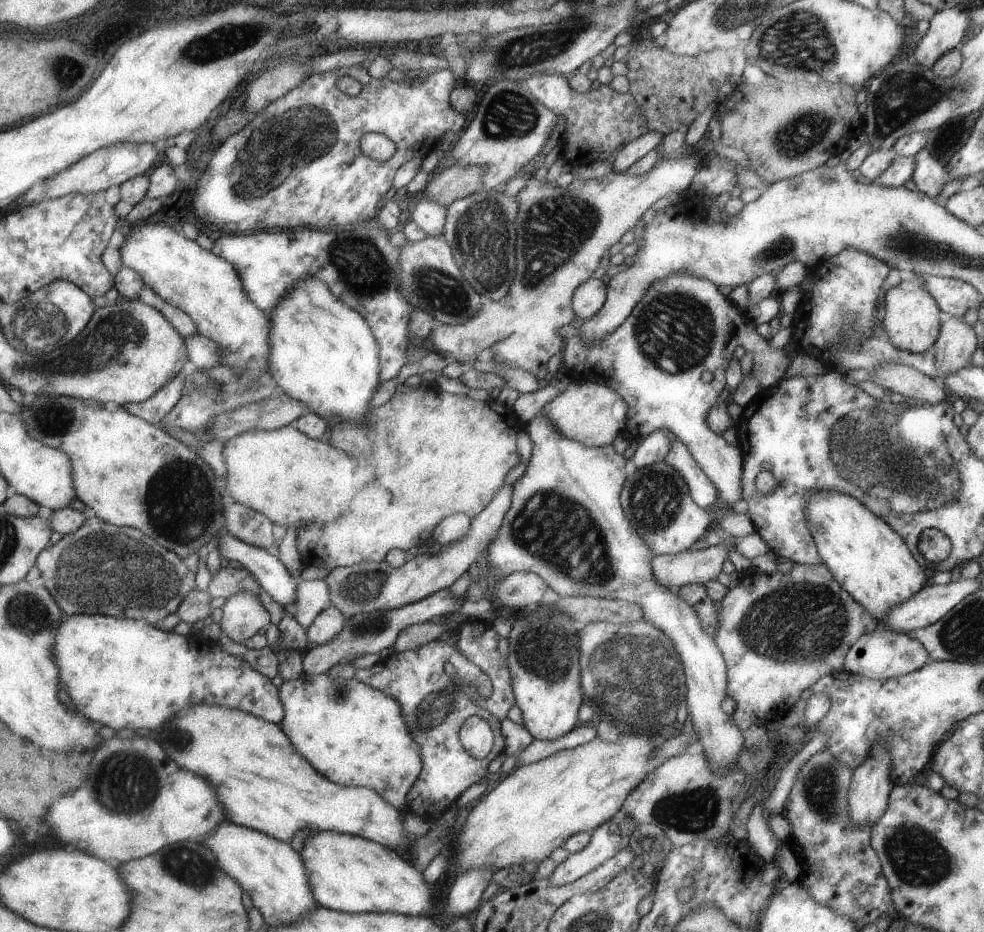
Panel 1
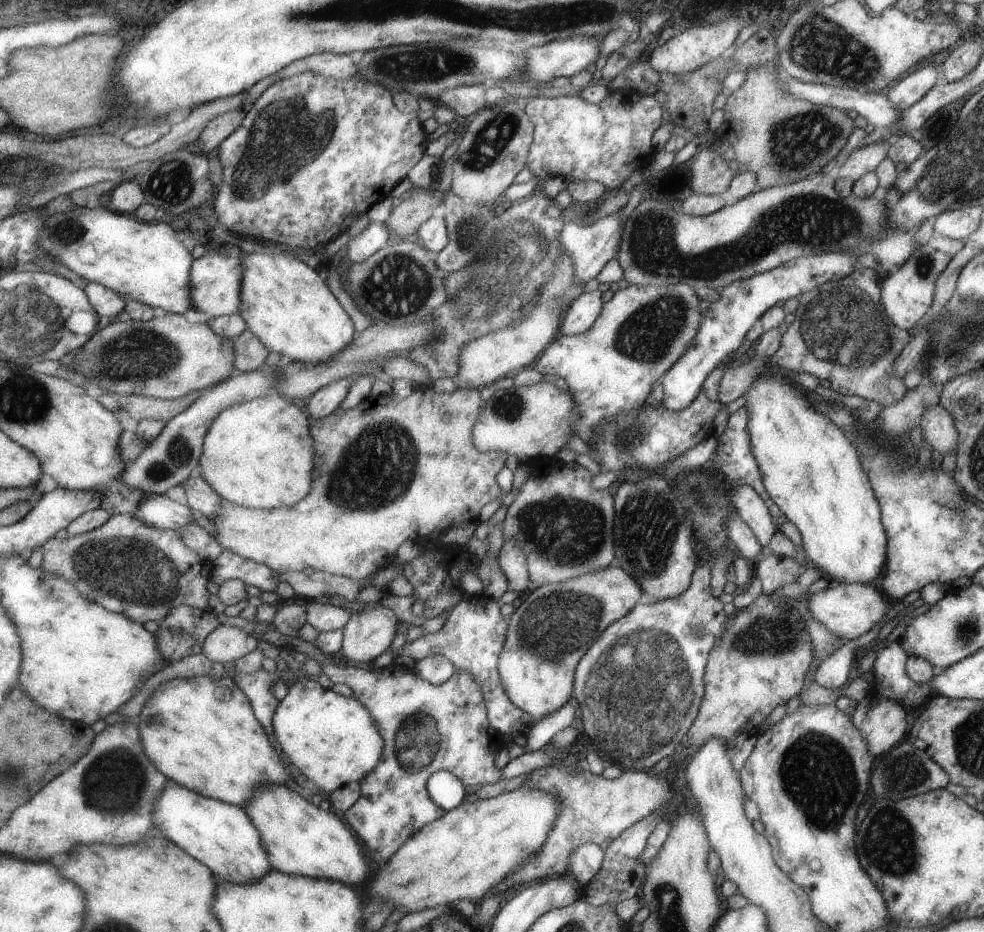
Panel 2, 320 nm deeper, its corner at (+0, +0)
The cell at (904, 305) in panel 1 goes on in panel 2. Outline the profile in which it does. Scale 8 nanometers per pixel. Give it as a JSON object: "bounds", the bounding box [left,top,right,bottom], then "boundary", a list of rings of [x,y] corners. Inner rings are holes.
{"bounds":[881,234,964,332],"boundary":[[[933,234],[925,244],[919,245],[903,264],[881,276],[881,306],[895,327],[910,332],[917,320],[930,311],[935,281],[949,260],[963,248],[963,243],[964,241]]]}

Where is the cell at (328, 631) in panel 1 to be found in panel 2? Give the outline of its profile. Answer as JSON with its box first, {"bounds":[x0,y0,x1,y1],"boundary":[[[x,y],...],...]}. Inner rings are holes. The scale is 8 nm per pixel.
{"bounds":[302,600,350,633],"boundary":[[[313,600],[302,601],[304,602],[306,622],[319,633],[342,629],[349,620],[350,612],[339,606],[324,605]]]}

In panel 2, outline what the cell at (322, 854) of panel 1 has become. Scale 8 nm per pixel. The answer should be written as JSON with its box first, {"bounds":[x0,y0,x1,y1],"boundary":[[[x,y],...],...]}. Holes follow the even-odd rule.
{"bounds":[242,783,369,887],"boundary":[[[273,783],[257,785],[250,792],[250,797],[243,803],[242,809],[259,835],[269,864],[276,871],[337,881],[348,887],[359,886],[369,878],[367,856],[361,854],[357,837],[345,824],[341,824],[341,820],[335,816],[333,810],[323,811],[285,785],[274,785]]]}

